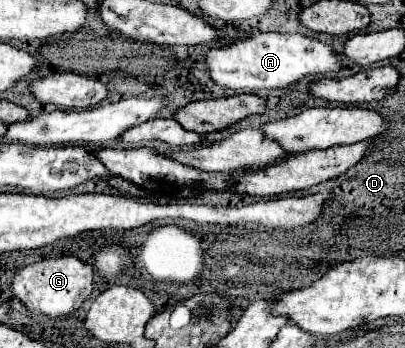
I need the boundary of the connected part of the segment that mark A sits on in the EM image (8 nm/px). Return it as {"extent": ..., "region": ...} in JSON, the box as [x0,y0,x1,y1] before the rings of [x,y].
{"extent":[206,33,340,93],"region":[[[252,33],[234,39],[230,45],[210,47],[206,53],[206,67],[216,85],[234,89],[238,93],[248,93],[258,89],[282,89],[306,75],[324,77],[328,71],[340,69],[340,59],[328,45],[304,35]]]}

